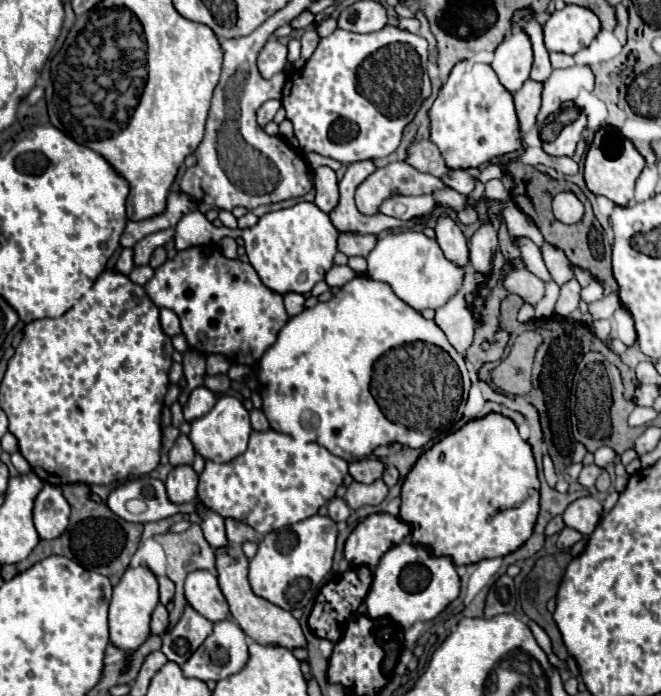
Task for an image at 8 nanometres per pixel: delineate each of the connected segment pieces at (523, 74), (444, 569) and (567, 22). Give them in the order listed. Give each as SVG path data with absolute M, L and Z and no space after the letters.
M515 30L495 48L491 68L499 76L499 82L513 94L529 78L531 64L533 64L533 50L529 36L523 30Z
M403 540L385 552L373 570L373 584L365 598L367 614L373 618L389 616L405 630L419 620L431 620L443 612L461 590L461 580L449 556L433 556L427 546Z
M573 4L555 10L543 24L547 50L563 54L575 54L581 48L587 48L599 34L599 30L601 22L597 20L597 16L589 12L589 8Z

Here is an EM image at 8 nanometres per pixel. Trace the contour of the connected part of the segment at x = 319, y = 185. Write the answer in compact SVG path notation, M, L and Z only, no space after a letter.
M319 166L313 174L315 178L315 204L323 210L323 212L331 212L337 204L337 176L329 166Z

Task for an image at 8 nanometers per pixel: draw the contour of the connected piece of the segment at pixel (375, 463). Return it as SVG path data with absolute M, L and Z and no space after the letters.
M361 458L355 462L349 462L349 474L355 482L371 484L373 480L379 480L383 476L383 464L377 458Z

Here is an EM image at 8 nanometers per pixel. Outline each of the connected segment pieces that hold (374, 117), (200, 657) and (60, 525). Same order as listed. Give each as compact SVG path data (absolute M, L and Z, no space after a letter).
M389 24L369 34L355 34L337 28L331 36L323 38L309 62L287 78L281 98L287 118L293 122L301 150L317 152L343 164L375 160L395 152L401 144L405 126L415 118L415 104L419 110L423 100L429 96L427 90L423 92L425 68L419 52L429 52L429 44L423 36Z
M223 620L215 624L213 634L205 640L205 644L201 644L201 648L181 666L183 676L187 678L197 678L197 680L223 680L227 676L233 676L237 672L241 672L249 660L249 650L247 650L247 634L231 620Z
M43 484L35 498L33 522L43 540L59 538L69 524L69 504L59 486Z

